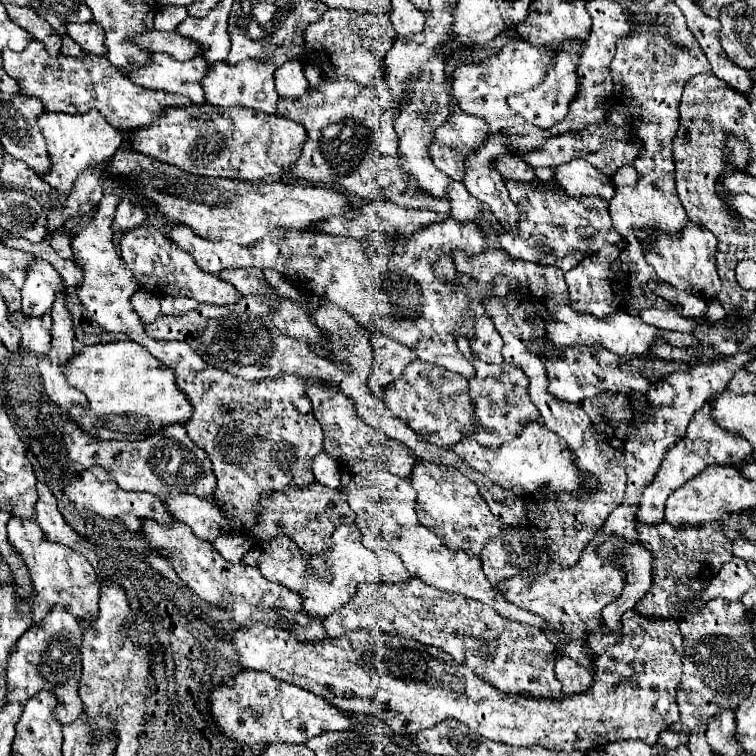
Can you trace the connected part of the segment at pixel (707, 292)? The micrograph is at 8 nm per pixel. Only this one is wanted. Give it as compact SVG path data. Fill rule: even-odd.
M688 224L682 232L682 236L666 236L664 232L652 232L652 230L636 230L636 234L650 244L650 252L646 254L646 260L654 266L656 274L666 280L668 284L672 284L674 288L692 292L694 296L702 296L704 300L714 300L716 294L720 292L720 278L716 272L716 246L718 240L716 236L698 226L698 224ZM656 240L656 242L654 242Z

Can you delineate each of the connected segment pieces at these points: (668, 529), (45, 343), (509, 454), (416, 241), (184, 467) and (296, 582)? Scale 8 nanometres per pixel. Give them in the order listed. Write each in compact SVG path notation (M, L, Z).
M668 520L660 524L638 524L638 540L648 548L654 556L652 574L654 584L646 592L644 600L636 604L636 610L646 616L668 616L676 602L688 600L692 592L704 588L706 580L718 574L724 562L733 557L732 542L724 534L722 520L720 522L704 522L704 524L680 524L672 526Z
M18 310L11 319L21 332L21 344L25 344L39 358L49 352L52 325L49 313L36 317L26 316L26 314L22 314L22 310Z
M538 422L526 424L512 442L502 444L500 448L488 448L478 444L476 440L462 440L454 444L450 450L454 450L476 472L490 476L490 480L514 492L516 496L526 496L526 494L534 494L536 490L542 490L542 492L556 492L556 494L572 494L580 498L580 496L590 496L592 492L598 490L596 476L588 472L580 472L576 464L576 456L572 456L572 450L568 448L562 450L562 440Z
M452 218L422 226L412 234L404 234L406 242L392 242L388 246L378 242L384 240L384 232L370 232L364 238L290 232L282 238L264 236L252 246L238 246L228 240L196 236L192 228L184 224L174 226L170 238L186 250L204 272L216 274L220 270L250 266L278 270L290 284L300 290L312 290L312 294L330 300L370 332L382 332L416 350L422 362L440 364L468 380L474 376L474 366L456 346L456 328L464 324L464 312L468 312L470 306L466 294L474 300L478 296L508 296L510 292L508 280L498 284L496 290L484 292L476 284L470 284L472 280L468 276L456 274L450 258L452 248L478 254L488 246L486 234L478 223L456 222Z
M182 424L164 426L142 442L100 442L94 436L80 432L80 428L70 428L64 434L64 442L68 448L68 456L74 462L82 464L84 470L90 470L100 464L100 468L104 468L122 490L150 492L160 498L188 492L214 502L214 476L208 464L208 456L204 454L204 450L192 444Z
M356 524L338 526L332 532L330 540L332 540L332 546L324 550L322 554L324 554L328 570L332 572L332 580L322 580L318 574L314 574L310 566L312 554L304 554L302 548L298 548L296 542L290 540L288 536L276 536L274 540L252 544L252 548L242 558L242 564L256 566L264 578L284 584L288 590L296 592L302 598L304 612L310 612L316 616L330 616L334 610L342 608L346 600L354 596L358 584L374 584L374 582L404 584L412 578L408 570L404 568L404 564L400 564L400 558L396 554L368 550L362 544L362 536Z

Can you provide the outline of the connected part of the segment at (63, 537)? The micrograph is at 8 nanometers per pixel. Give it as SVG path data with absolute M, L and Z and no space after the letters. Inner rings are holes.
M38 482L38 501L36 503L36 522L42 528L42 532L50 538L56 540L64 546L72 546L80 542L80 536L64 522L62 514L56 508L56 498L51 491L39 491L40 486L45 483Z

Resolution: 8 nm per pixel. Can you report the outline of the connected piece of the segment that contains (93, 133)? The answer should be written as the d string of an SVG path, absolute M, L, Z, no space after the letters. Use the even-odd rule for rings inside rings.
M96 110L76 114L76 116L68 116L60 112L42 112L38 116L38 126L46 140L48 158L50 158L50 170L40 178L58 192L70 192L74 186L74 180L78 178L78 174L84 172L84 168L104 162L122 144L122 132L110 126L104 114Z

